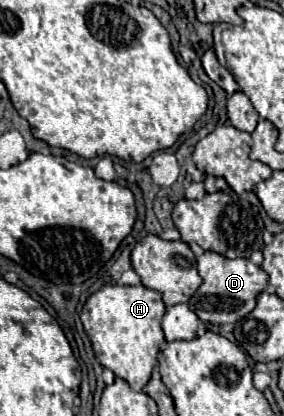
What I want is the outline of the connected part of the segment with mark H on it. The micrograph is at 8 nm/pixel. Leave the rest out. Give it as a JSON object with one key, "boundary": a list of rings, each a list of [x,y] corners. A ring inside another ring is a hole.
{"boundary":[[[104,285],[100,291],[92,293],[82,307],[80,319],[96,359],[114,375],[128,381],[128,385],[136,391],[146,387],[156,365],[160,345],[164,343],[164,333],[160,327],[164,311],[166,305],[162,295],[144,285]]]}

